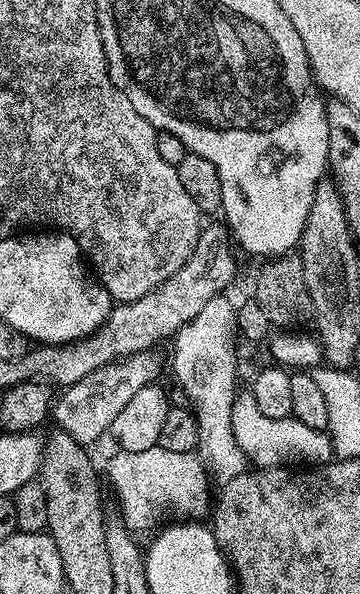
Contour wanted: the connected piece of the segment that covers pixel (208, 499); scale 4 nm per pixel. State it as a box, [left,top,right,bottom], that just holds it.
[110,444,212,531]

